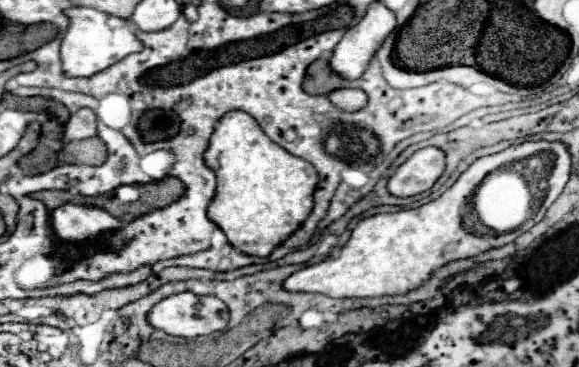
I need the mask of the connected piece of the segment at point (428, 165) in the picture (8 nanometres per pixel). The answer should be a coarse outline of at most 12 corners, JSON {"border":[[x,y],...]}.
{"border":[[428,146],[388,180],[392,196],[416,196],[434,186],[446,154]]}

